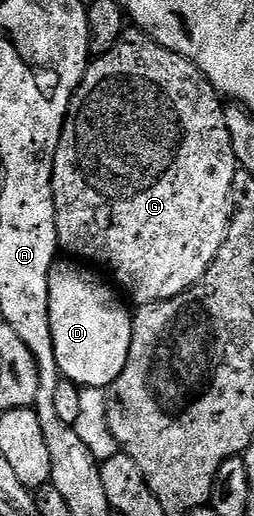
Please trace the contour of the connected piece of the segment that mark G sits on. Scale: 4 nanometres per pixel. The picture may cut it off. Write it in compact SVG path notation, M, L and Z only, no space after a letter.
M126 30L121 40L110 51L96 56L85 68L85 76L69 103L69 112L61 130L53 162L57 246L74 260L84 261L86 264L94 263L89 264L94 268L102 267L97 269L104 272L122 292L125 290L134 299L134 304L162 303L179 297L179 293L190 291L205 276L227 237L231 214L231 185L238 169L235 149L231 149L231 133L227 133L223 99L217 94L211 81L207 81L207 77L190 59L184 59L179 53L171 53L171 49L163 49L163 45L150 39L144 31Z

